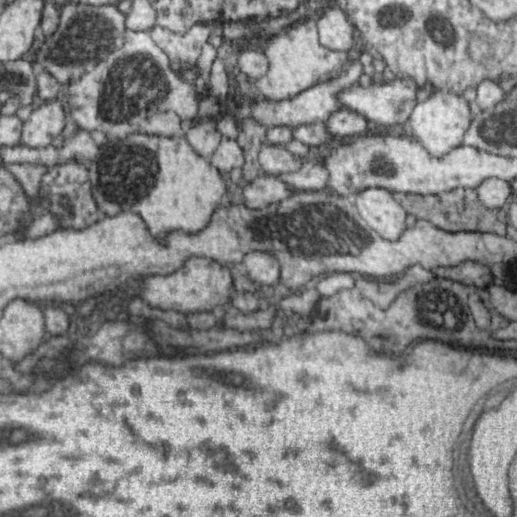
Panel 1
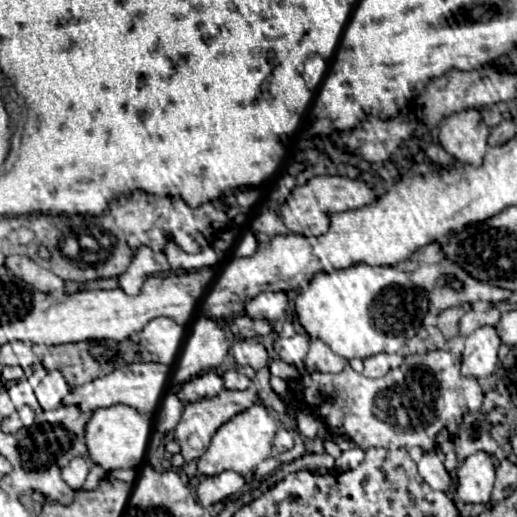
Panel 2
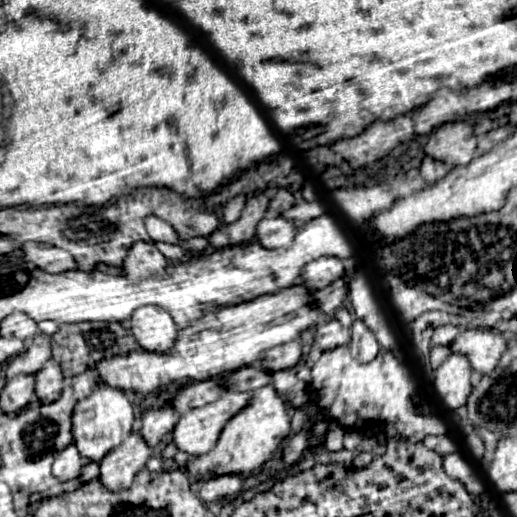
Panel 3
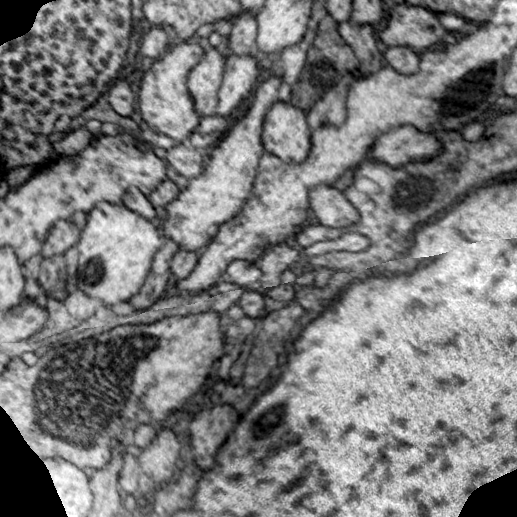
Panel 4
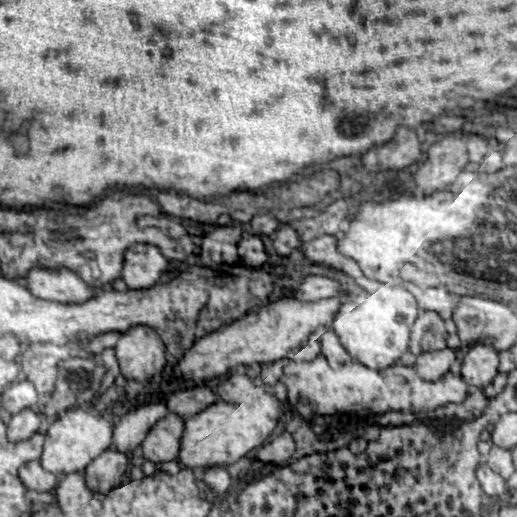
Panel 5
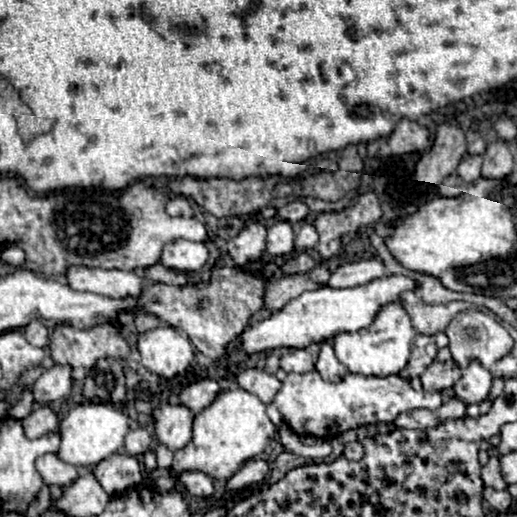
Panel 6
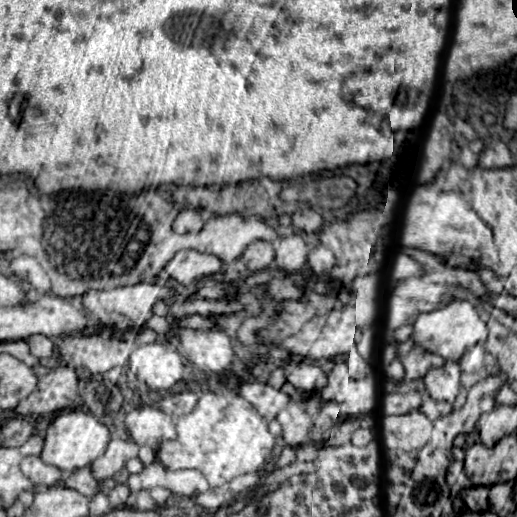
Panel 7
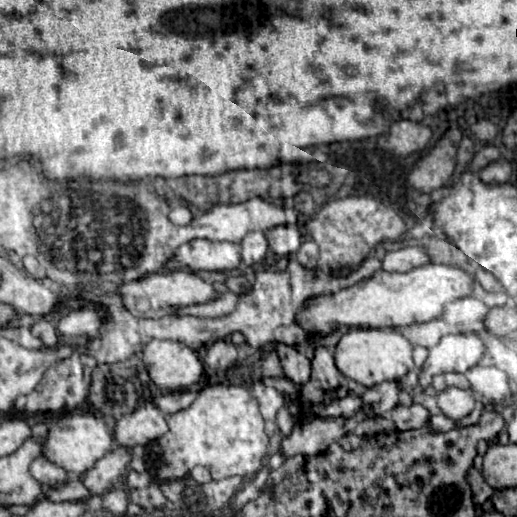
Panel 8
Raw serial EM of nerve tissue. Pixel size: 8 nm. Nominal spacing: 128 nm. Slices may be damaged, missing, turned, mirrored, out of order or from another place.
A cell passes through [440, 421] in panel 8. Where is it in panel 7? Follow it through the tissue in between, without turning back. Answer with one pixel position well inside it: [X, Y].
[432, 409]

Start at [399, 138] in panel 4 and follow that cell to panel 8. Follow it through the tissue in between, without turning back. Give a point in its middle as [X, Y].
[157, 295]

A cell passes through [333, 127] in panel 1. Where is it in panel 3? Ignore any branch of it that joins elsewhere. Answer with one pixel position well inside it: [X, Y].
[158, 424]

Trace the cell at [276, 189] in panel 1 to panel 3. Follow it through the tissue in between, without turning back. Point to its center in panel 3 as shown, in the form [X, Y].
[319, 274]

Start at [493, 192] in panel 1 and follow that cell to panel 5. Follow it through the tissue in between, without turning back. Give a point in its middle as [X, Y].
[22, 428]

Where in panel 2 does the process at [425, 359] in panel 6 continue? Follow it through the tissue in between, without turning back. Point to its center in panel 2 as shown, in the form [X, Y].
[429, 338]

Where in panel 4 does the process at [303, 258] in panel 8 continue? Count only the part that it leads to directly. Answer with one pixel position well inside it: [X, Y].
[250, 303]

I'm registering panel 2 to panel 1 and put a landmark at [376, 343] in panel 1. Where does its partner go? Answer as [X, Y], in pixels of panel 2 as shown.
[136, 207]

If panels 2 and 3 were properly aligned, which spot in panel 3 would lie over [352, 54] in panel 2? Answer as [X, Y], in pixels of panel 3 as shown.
[349, 65]

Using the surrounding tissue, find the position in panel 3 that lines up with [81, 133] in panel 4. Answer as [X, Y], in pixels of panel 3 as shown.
[350, 437]

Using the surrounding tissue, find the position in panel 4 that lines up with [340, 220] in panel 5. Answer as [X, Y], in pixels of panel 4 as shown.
[213, 344]

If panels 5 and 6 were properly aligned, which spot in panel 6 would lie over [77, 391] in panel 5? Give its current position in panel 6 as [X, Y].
[100, 382]

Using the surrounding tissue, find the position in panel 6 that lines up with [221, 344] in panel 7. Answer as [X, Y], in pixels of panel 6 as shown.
[229, 332]

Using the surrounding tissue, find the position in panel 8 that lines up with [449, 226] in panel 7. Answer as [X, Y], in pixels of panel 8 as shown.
[447, 232]

